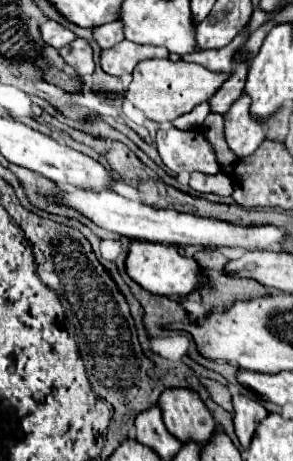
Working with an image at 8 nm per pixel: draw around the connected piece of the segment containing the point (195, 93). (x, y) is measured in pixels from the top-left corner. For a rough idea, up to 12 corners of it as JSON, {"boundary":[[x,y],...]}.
{"boundary":[[170,59],[140,61],[124,99],[170,123],[228,75]]}

